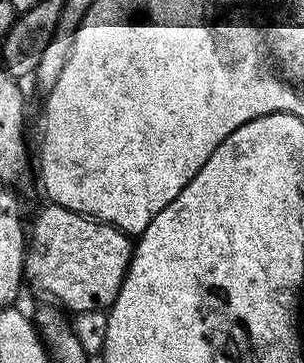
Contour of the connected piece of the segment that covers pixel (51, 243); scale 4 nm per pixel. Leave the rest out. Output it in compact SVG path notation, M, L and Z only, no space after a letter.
M47 205L35 224L32 227L30 224L23 274L30 286L32 283L68 312L107 311L117 301L117 293L121 293L132 250L132 240L113 225L64 207Z

